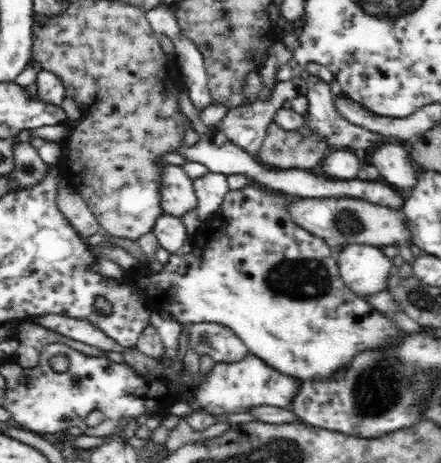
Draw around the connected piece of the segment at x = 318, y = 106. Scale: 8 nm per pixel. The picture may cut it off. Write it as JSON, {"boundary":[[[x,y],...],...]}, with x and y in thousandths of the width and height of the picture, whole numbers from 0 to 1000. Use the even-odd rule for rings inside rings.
{"boundary":[[[701,164],[694,175],[698,201],[694,201],[692,207],[698,212],[698,240],[696,246],[687,248],[689,261],[703,281],[739,302],[741,313],[762,320],[794,320],[810,330],[821,330],[821,326],[837,330],[853,313],[902,309],[902,302],[896,302],[889,296],[837,283],[825,274],[816,274],[785,259],[785,255],[766,242],[760,227],[762,207],[753,203],[748,184],[737,179],[739,175],[726,173],[714,164]]]}

